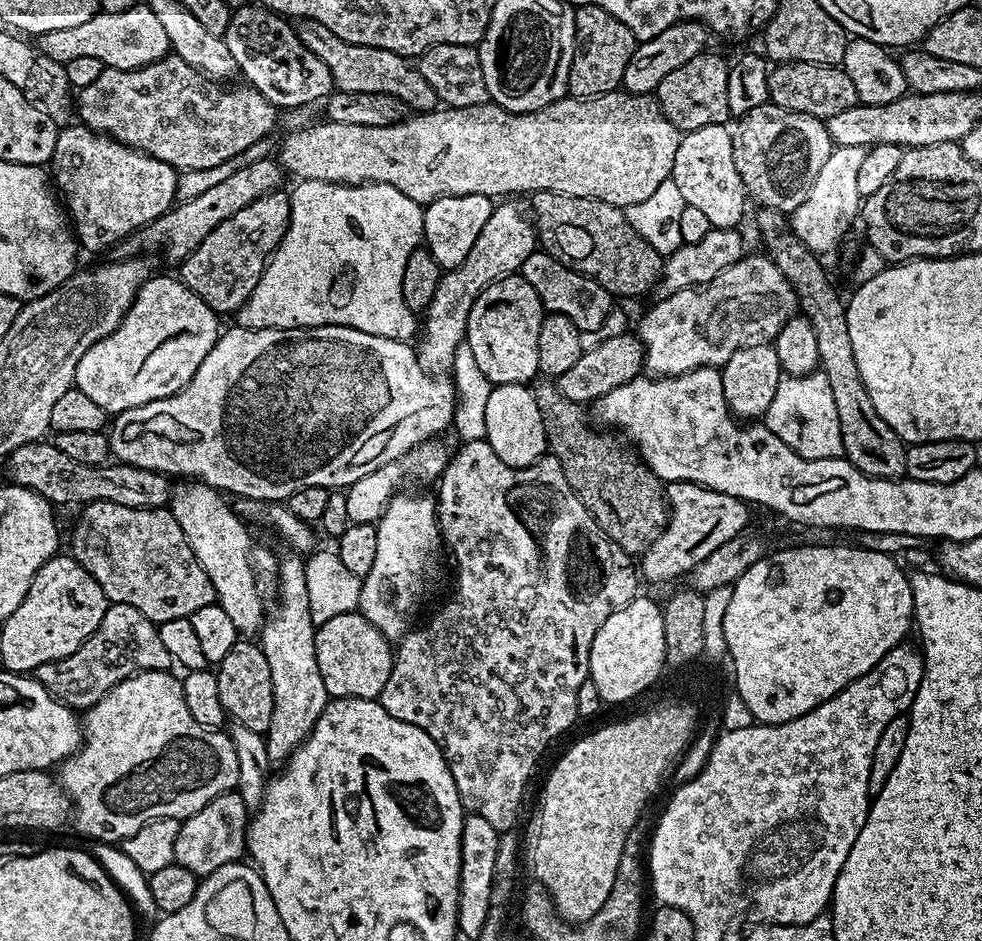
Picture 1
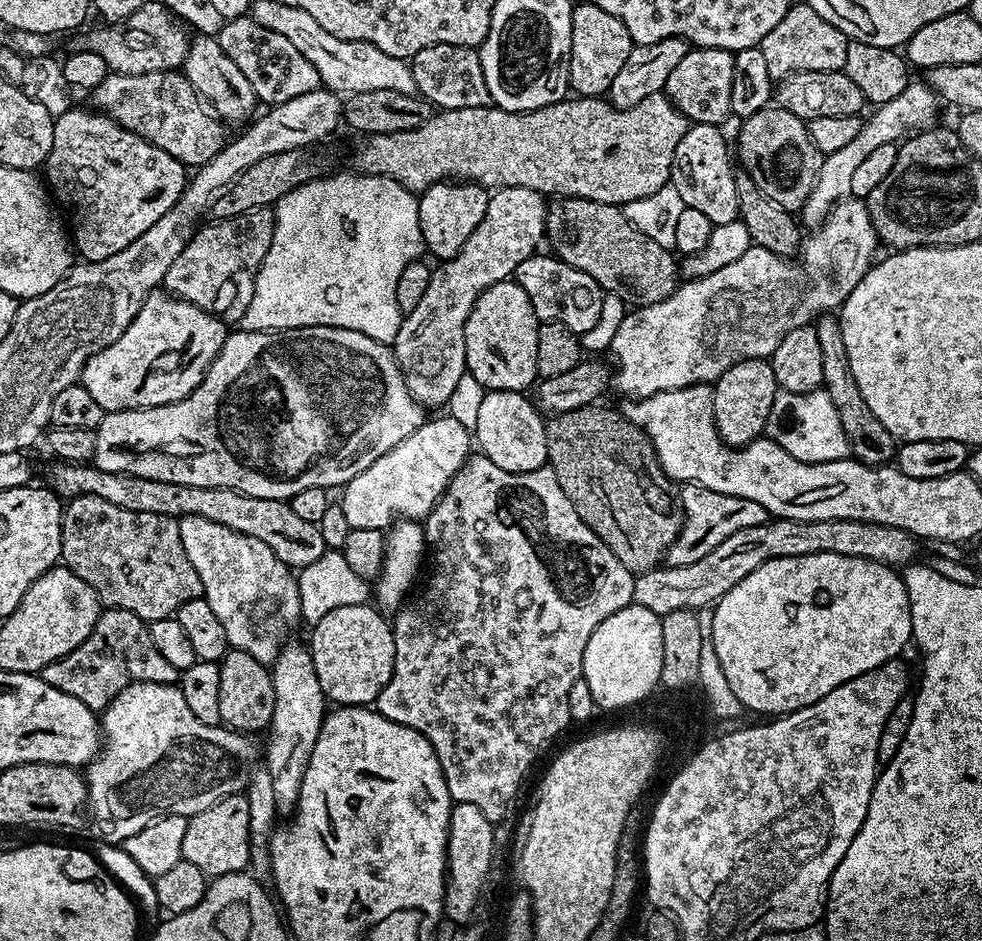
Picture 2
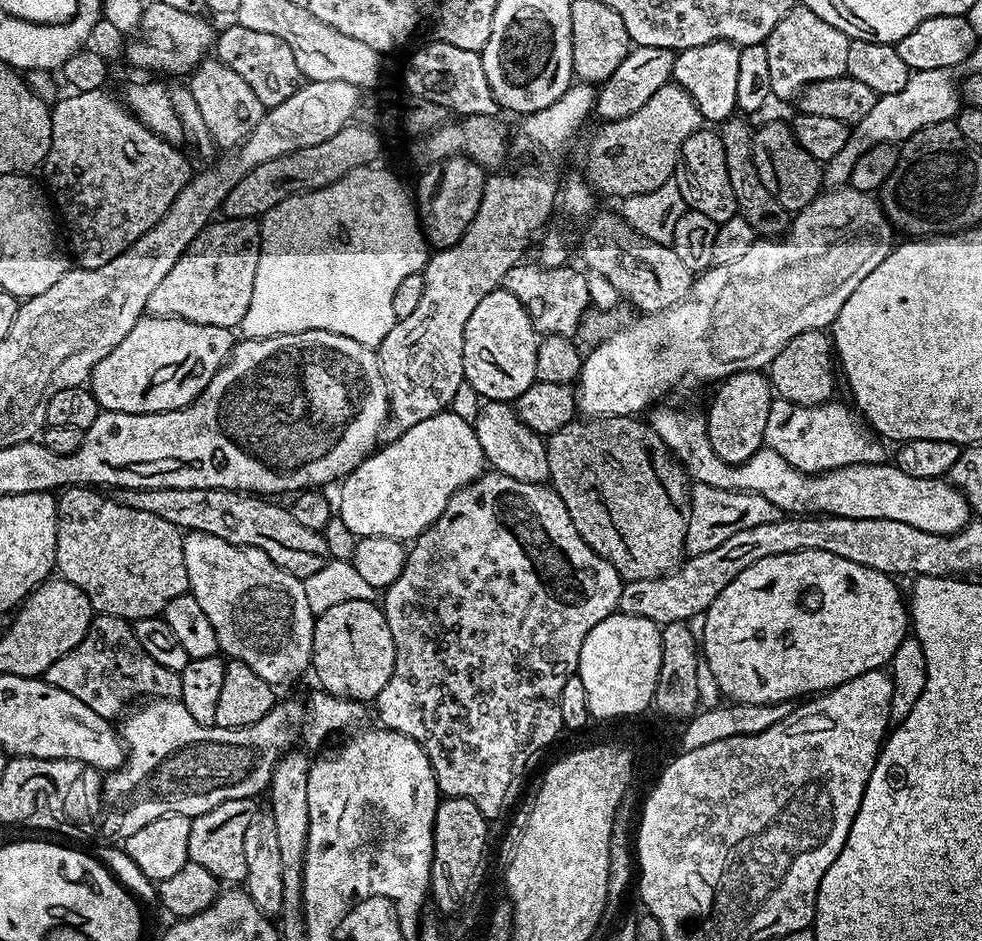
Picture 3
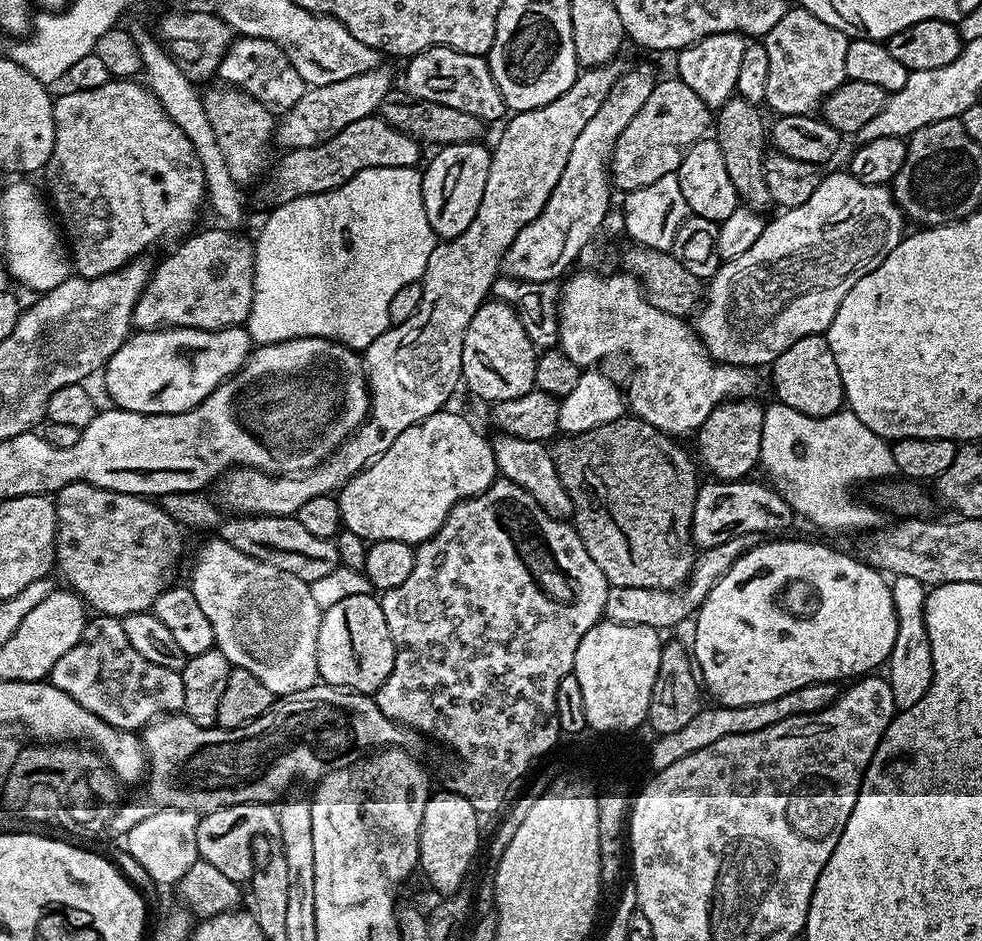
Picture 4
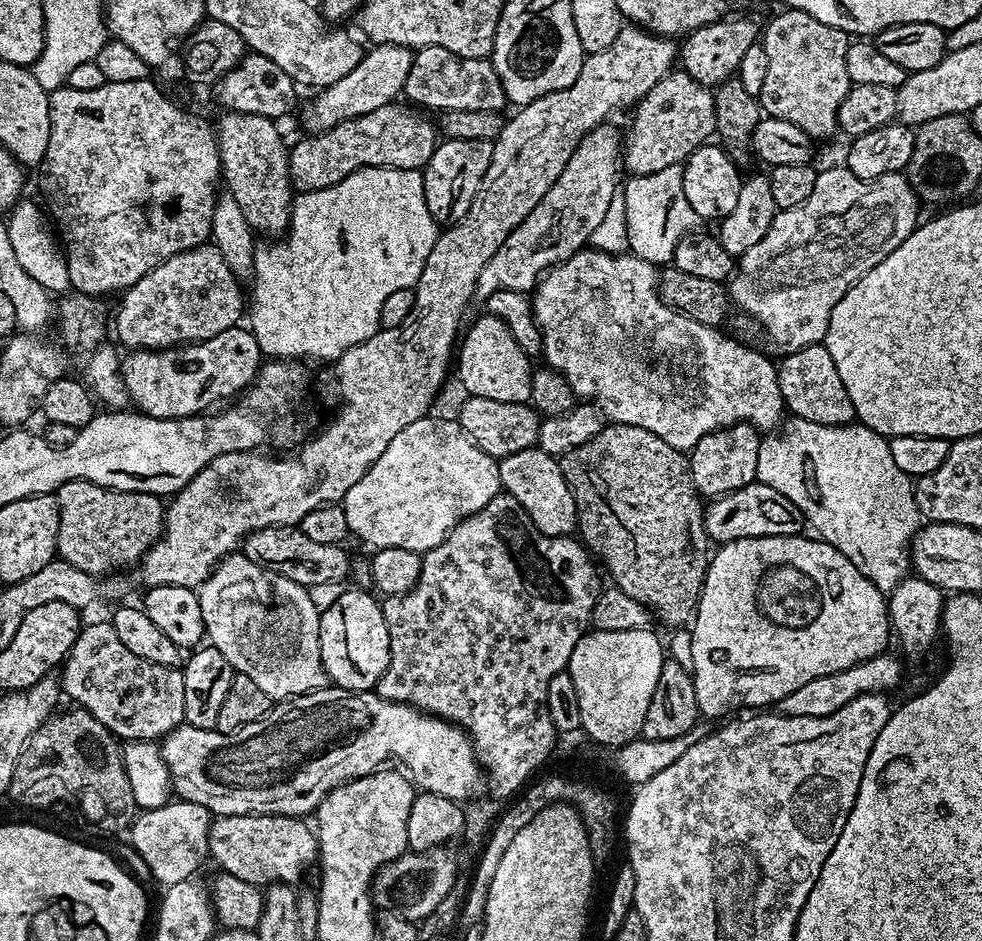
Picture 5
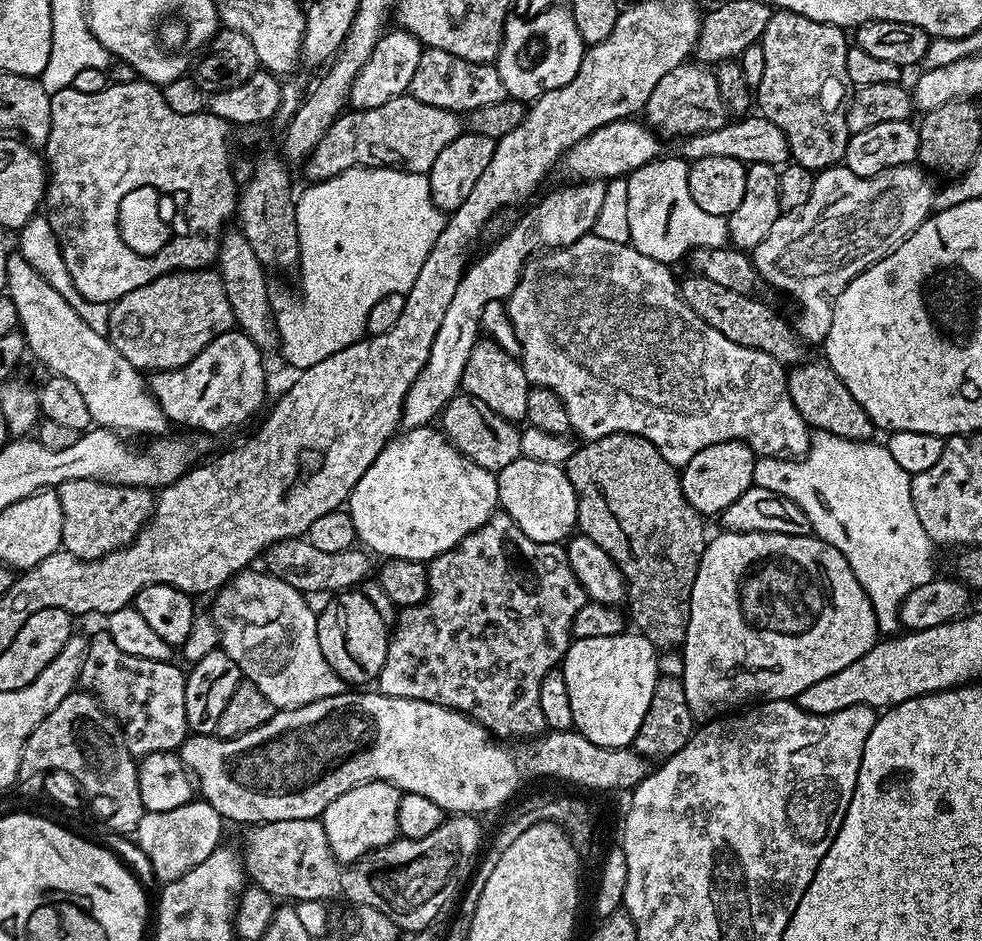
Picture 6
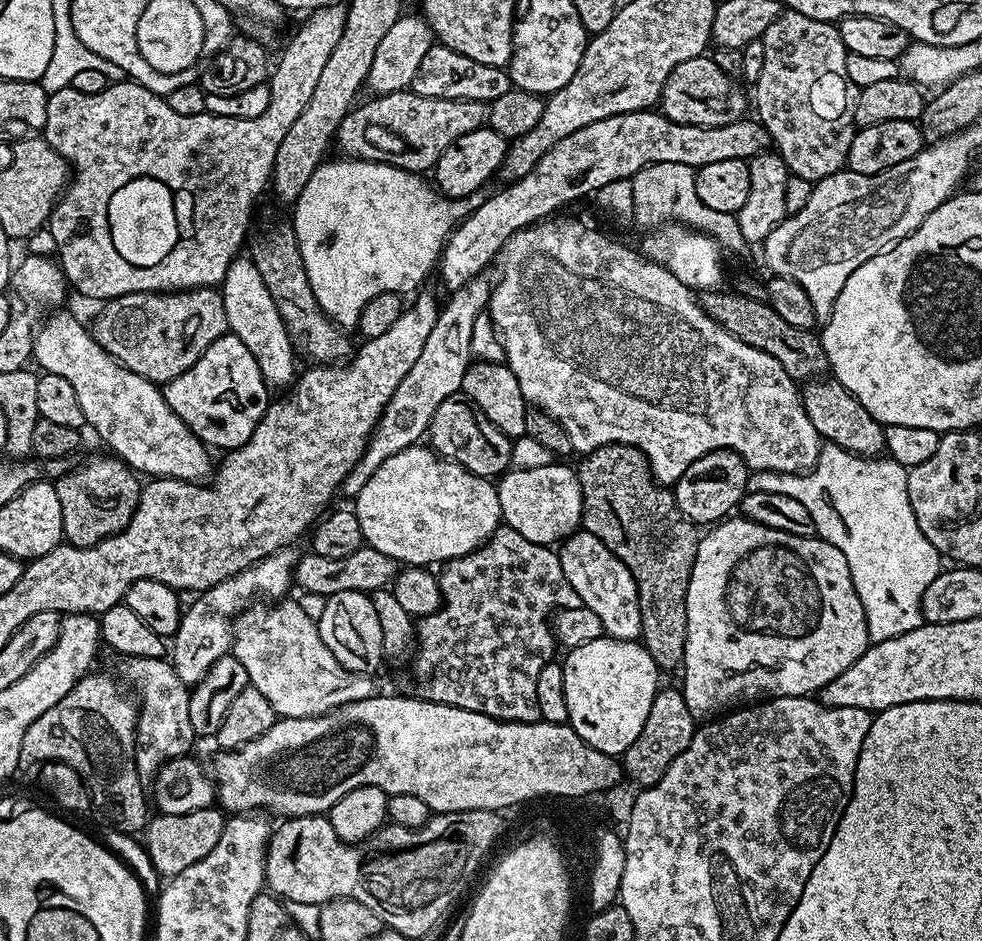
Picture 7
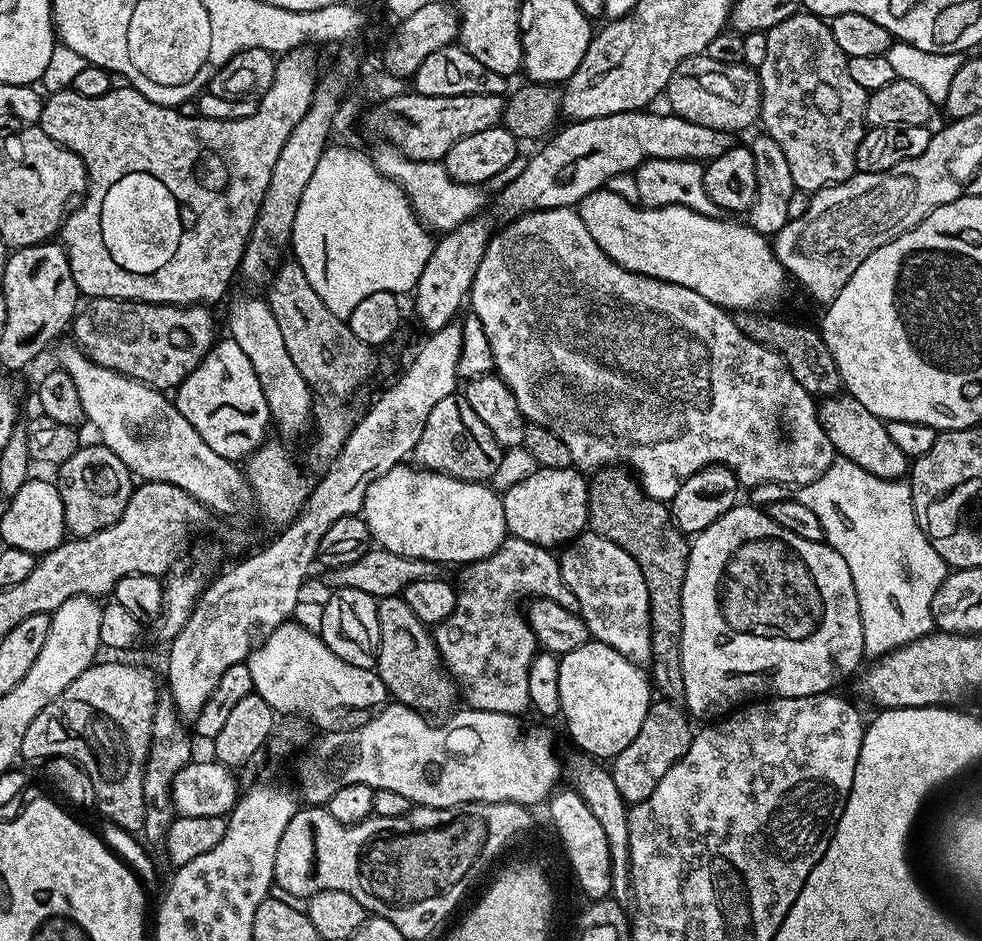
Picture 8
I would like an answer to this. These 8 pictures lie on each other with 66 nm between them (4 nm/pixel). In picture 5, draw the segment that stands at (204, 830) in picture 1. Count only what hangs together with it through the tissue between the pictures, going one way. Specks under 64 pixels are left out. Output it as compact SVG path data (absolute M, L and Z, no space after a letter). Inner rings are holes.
M217 816L208 831L208 854L211 863L217 864L220 872L234 874L242 882L257 886L267 886L277 882L295 885L296 879L303 874L304 868L317 863L318 841L315 831L304 825L303 819L295 816Z

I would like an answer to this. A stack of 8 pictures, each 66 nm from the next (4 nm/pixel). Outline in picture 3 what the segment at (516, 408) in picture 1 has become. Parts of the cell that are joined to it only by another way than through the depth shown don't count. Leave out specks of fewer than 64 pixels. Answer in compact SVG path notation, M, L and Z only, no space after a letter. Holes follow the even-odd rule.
M485 401L479 407L472 425L479 445L483 448L484 459L491 469L504 476L518 478L520 481L543 483L549 479L546 443L543 437L537 435L522 422L511 403Z

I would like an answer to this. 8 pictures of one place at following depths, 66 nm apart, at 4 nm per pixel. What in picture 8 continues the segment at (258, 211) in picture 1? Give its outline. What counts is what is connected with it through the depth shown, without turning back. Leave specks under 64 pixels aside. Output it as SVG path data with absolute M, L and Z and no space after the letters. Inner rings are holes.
M98 296L89 299L77 311L70 332L76 335L73 336L75 343L95 364L126 374L152 388L175 390L200 365L217 339L212 311L202 304L173 306Z

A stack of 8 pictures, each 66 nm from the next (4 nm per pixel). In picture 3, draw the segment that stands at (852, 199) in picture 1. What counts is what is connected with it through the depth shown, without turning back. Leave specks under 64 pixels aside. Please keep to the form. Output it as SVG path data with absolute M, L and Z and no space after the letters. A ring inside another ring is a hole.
M939 68L938 70L922 70L912 72L909 75L906 86L898 90L898 94L886 94L877 96L870 114L862 118L857 124L851 125L846 146L834 154L822 168L823 179L832 186L844 186L851 181L854 162L870 150L870 146L879 144L895 144L897 146L909 140L918 130L926 126L934 126L934 122L946 122L955 120L957 112L962 107L962 88L958 83L957 73L951 68Z

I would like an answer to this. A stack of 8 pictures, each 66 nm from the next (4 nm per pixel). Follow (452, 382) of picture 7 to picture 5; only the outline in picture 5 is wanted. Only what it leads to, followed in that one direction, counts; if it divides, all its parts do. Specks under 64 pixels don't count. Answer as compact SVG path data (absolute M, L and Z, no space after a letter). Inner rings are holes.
M612 122L600 124L584 135L570 162L566 162L566 170L562 170L554 186L542 194L542 202L538 202L538 206L522 218L510 238L494 250L494 258L482 266L482 274L478 274L476 283L477 297L486 298L503 288L527 293L535 289L541 274L566 262L591 241L588 239L603 226L612 208L612 199L618 196L622 173L622 158L618 149L621 144L622 132Z

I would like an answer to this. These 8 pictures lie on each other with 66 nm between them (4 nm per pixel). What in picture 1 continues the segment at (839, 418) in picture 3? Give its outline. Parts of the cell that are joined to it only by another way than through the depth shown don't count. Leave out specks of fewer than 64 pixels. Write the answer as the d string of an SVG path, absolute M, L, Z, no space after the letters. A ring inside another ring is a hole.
M819 370L805 376L784 376L774 393L774 402L770 402L766 423L770 431L790 446L790 450L807 460L839 457L844 451L838 409L830 395L830 382L826 382L826 374Z

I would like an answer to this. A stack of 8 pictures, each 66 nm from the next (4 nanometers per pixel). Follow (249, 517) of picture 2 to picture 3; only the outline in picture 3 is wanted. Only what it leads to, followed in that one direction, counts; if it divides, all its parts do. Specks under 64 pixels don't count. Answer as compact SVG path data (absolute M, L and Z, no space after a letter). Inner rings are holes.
M117 488L115 500L130 506L134 510L146 510L146 514L158 514L158 518L166 518L175 528L188 532L214 534L214 538L222 538L231 544L243 548L257 548L270 558L282 570L301 578L308 577L326 566L330 557L326 550L326 538L323 532L315 532L307 526L301 526L292 513L291 507L275 504L272 498L261 498L256 494L245 494L230 488Z

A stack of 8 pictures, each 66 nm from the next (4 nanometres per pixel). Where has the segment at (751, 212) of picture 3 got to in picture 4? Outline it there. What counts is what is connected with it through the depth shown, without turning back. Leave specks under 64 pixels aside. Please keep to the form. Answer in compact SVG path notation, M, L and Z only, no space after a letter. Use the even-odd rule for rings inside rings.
M733 94L714 116L714 139L722 150L722 159L726 162L726 174L734 182L736 199L743 207L752 212L767 213L773 203L767 186L767 174L764 172L766 151L766 120L757 105L746 102L746 98Z

